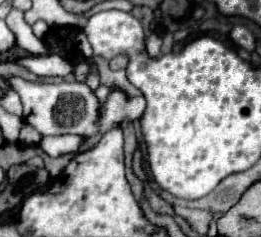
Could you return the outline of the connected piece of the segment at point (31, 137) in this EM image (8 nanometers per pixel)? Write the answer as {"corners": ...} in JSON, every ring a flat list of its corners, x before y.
{"corners":[[24,124,22,132,20,132,20,142,26,146,38,146,42,140,42,136,38,134,38,130,34,130,30,124]]}

